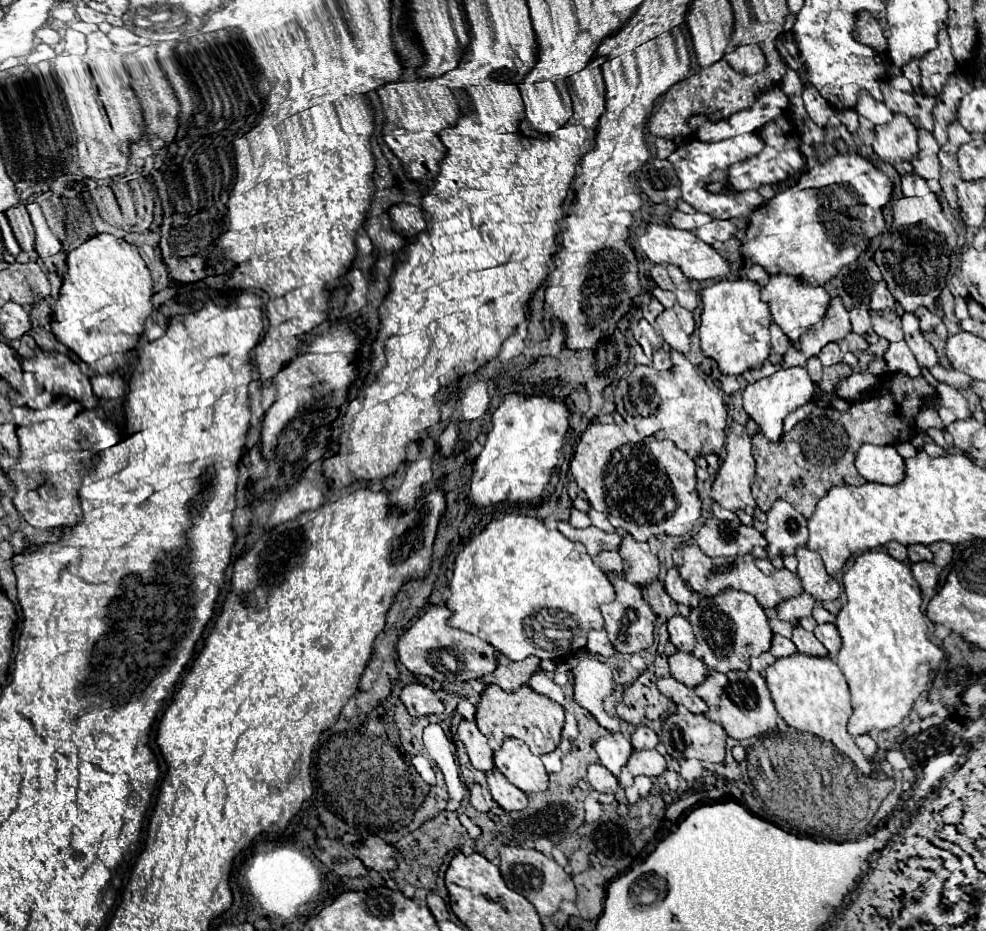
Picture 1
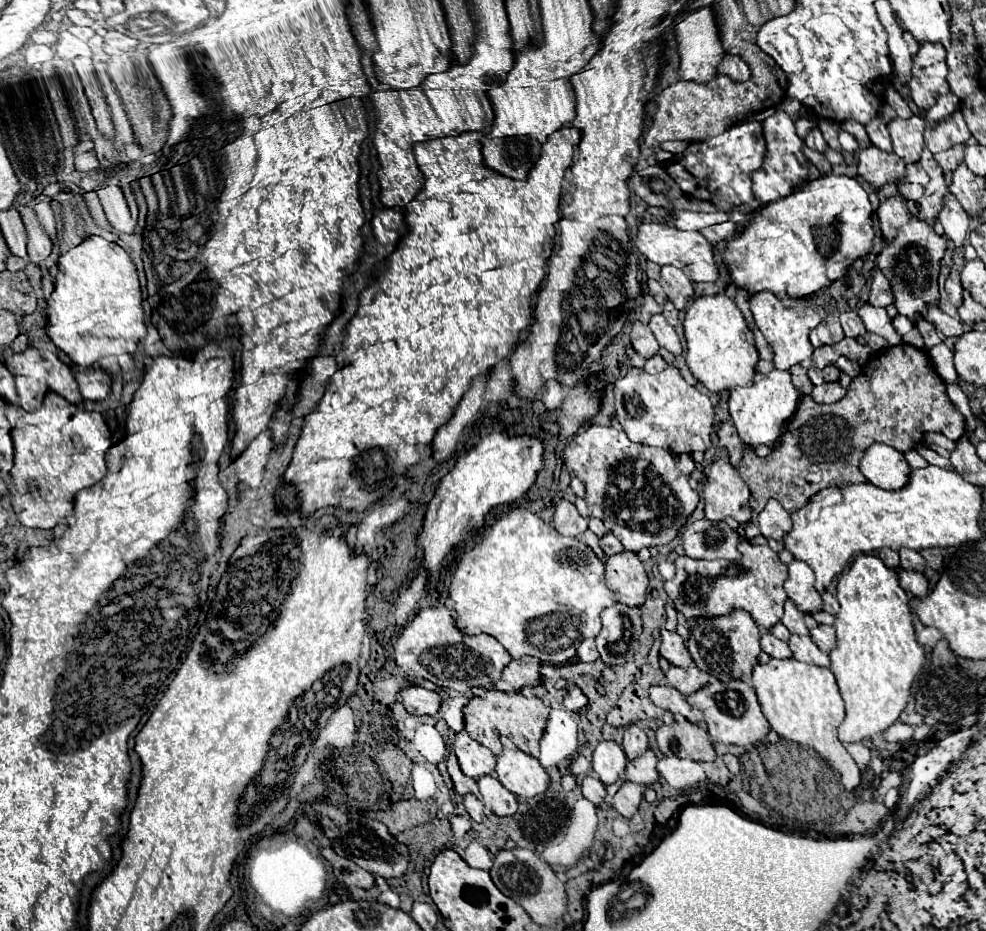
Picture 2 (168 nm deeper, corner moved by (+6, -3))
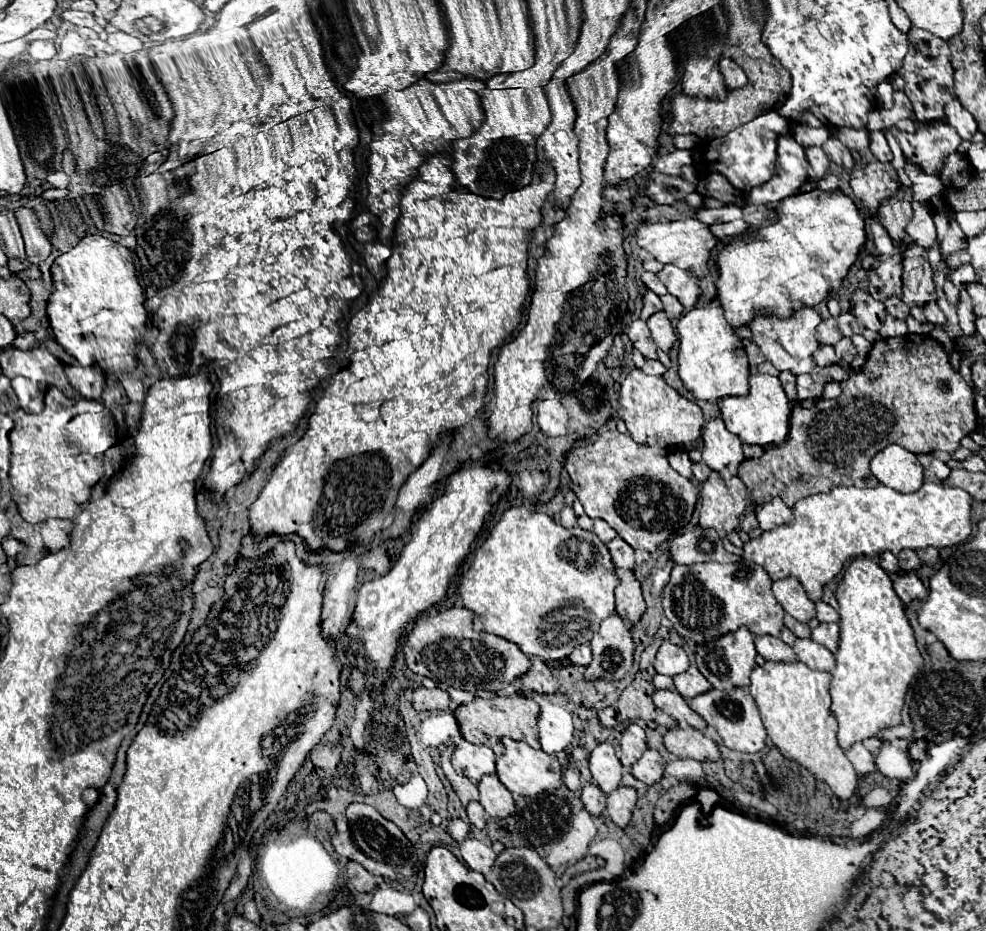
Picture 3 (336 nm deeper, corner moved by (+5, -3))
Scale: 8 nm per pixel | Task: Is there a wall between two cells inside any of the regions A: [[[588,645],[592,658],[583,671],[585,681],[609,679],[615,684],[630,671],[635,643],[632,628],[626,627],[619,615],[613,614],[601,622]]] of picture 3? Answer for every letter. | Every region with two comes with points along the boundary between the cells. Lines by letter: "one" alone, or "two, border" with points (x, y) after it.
A: one

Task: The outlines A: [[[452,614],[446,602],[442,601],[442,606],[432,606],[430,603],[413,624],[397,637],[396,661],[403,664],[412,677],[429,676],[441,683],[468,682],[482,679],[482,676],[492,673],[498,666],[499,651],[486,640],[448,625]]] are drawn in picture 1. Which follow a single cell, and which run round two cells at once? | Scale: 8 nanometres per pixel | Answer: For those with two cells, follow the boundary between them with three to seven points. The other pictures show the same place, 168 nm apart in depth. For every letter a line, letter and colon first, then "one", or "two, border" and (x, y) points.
A: one

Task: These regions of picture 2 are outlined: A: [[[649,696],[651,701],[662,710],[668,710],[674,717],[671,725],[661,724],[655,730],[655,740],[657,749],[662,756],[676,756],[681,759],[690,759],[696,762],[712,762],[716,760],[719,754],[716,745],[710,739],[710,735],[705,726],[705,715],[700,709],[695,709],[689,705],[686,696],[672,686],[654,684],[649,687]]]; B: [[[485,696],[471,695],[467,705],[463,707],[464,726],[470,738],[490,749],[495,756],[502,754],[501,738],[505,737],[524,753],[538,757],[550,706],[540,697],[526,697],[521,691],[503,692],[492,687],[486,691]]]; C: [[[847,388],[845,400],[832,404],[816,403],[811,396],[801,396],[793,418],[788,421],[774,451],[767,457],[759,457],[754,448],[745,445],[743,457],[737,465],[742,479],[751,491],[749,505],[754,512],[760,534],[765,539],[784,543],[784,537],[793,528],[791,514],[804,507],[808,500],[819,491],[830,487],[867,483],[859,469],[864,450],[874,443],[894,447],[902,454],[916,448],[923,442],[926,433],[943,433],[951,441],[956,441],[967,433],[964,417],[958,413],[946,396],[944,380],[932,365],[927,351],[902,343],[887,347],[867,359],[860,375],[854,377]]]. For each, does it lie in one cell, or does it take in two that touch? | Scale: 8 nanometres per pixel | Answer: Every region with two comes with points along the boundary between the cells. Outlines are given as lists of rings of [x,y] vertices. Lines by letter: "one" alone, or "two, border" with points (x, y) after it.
A: two, border (675, 716), (681, 714), (691, 722), (703, 723)
B: one
C: two, border (790, 514), (774, 498), (770, 498), (755, 515)

